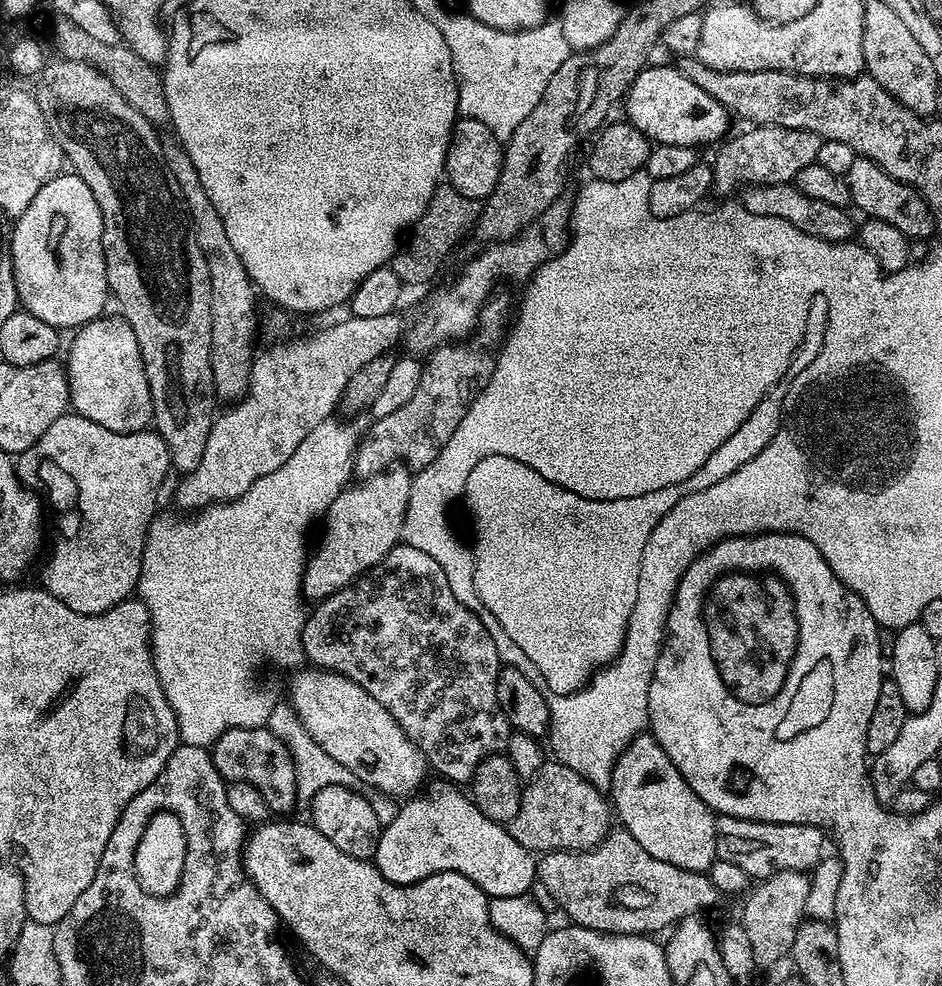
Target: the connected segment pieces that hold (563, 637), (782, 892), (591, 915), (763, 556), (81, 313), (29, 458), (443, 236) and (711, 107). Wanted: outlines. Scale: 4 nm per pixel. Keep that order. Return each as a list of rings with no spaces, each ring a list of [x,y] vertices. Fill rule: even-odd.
[[[487,456],[471,470],[469,477],[466,478],[462,504],[468,507],[468,512],[472,515],[472,536],[476,539],[476,544],[474,543],[476,565],[472,581],[478,590],[478,598],[483,611],[485,613],[488,611],[500,623],[501,630],[512,639],[513,646],[525,656],[523,659],[533,664],[544,675],[544,681],[551,695],[569,696],[571,692],[579,692],[597,670],[603,669],[616,659],[616,655],[624,645],[630,610],[634,610],[634,598],[638,598],[638,574],[642,574],[642,553],[646,550],[646,542],[650,534],[654,534],[654,526],[658,526],[661,518],[670,510],[674,510],[674,506],[678,506],[678,502],[685,494],[694,494],[698,490],[706,490],[706,486],[714,486],[712,480],[716,482],[716,476],[712,476],[712,468],[708,468],[708,463],[705,462],[695,474],[690,474],[690,478],[686,478],[686,482],[650,490],[634,498],[591,500],[550,482],[529,464],[523,464],[509,456]]]
[[[784,871],[775,873],[768,879],[761,879],[747,893],[742,927],[746,938],[750,938],[754,958],[761,965],[776,964],[783,956],[785,959],[791,953],[794,934],[806,916],[811,885],[807,871]]]
[[[623,828],[613,829],[606,835],[605,840],[596,848],[587,852],[572,853],[572,852],[554,852],[545,853],[537,861],[537,877],[539,883],[544,884],[549,894],[556,900],[557,904],[566,912],[567,916],[574,920],[581,928],[589,931],[597,931],[601,934],[609,935],[649,935],[656,933],[656,930],[660,930],[664,927],[667,929],[677,922],[683,920],[687,916],[697,915],[702,910],[706,910],[712,907],[718,899],[720,899],[720,893],[716,887],[712,884],[711,877],[707,874],[700,874],[698,872],[692,872],[693,869],[678,867],[676,864],[662,862],[661,859],[656,859],[649,851],[642,849],[642,846],[634,838],[632,834]]]
[[[769,532],[767,534],[757,534],[755,536],[732,536],[729,540],[720,540],[718,543],[703,552],[691,566],[682,574],[680,585],[676,591],[676,597],[672,603],[672,609],[668,615],[668,631],[664,638],[664,648],[660,651],[658,666],[654,670],[654,678],[650,682],[650,702],[648,703],[648,723],[650,725],[651,735],[666,750],[672,765],[680,771],[682,778],[698,794],[701,805],[706,809],[713,808],[716,814],[720,816],[733,816],[736,819],[756,821],[762,816],[762,823],[776,824],[776,808],[784,808],[784,816],[808,816],[808,800],[816,800],[816,776],[824,776],[824,768],[816,768],[816,760],[870,760],[870,753],[866,746],[866,730],[870,730],[870,714],[874,714],[874,705],[878,702],[878,690],[882,690],[882,682],[886,678],[886,661],[884,656],[878,650],[878,625],[875,618],[870,614],[870,610],[864,605],[864,600],[859,592],[851,592],[840,579],[830,570],[826,558],[805,536],[798,536],[795,532]],[[760,648],[760,660],[758,658],[724,658],[724,656],[756,656],[756,652],[726,652],[726,650],[756,650]],[[722,662],[760,662],[760,666],[722,666]],[[716,678],[760,678],[760,682],[720,682]],[[720,684],[760,684],[760,708],[740,708],[740,704],[732,704],[728,696],[724,696],[724,688]]]
[[[61,173],[15,220],[8,250],[12,254],[17,299],[23,309],[57,330],[79,328],[99,319],[110,289],[102,246],[102,214],[93,191],[75,173]]]
[[[65,414],[59,416],[50,426],[50,430],[46,430],[46,434],[42,434],[42,438],[38,438],[38,442],[34,442],[34,446],[30,446],[24,452],[19,453],[18,459],[15,461],[16,475],[21,484],[29,490],[35,490],[37,493],[44,492],[43,499],[53,504],[64,517],[60,520],[60,532],[64,537],[56,544],[56,553],[49,558],[44,564],[44,569],[40,572],[39,583],[45,592],[49,592],[54,598],[58,598],[66,606],[70,606],[70,610],[74,610],[78,614],[86,614],[87,616],[97,616],[106,610],[110,610],[114,606],[118,606],[122,601],[129,599],[137,591],[140,582],[140,571],[142,570],[142,558],[144,557],[144,543],[148,537],[148,527],[152,525],[153,520],[157,519],[156,503],[160,500],[160,487],[164,484],[168,472],[172,468],[172,455],[168,453],[168,444],[164,439],[156,433],[155,430],[145,430],[142,432],[115,432],[114,430],[106,430],[106,426],[98,426],[98,422],[90,422],[90,418],[78,416],[75,414]]]
[[[447,182],[440,183],[432,192],[422,218],[418,218],[418,222],[412,225],[402,247],[392,257],[390,266],[394,274],[398,274],[405,286],[430,283],[439,274],[444,259],[455,250],[456,243],[471,228],[473,231],[479,225],[481,211],[481,201],[466,198],[466,194],[458,194],[458,190],[454,190]]]
[[[646,66],[636,75],[623,97],[629,124],[644,132],[657,145],[696,148],[711,140],[723,141],[729,135],[730,113],[717,100],[710,98],[710,94],[706,94],[702,86],[694,86],[694,82],[683,76],[679,67],[652,67]]]

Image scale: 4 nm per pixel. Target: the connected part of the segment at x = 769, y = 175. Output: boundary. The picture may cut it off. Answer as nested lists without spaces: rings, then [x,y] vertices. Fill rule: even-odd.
[[[762,124],[747,130],[737,140],[725,139],[717,147],[721,148],[716,152],[716,160],[711,161],[712,187],[717,193],[732,192],[749,184],[791,184],[798,170],[806,170],[806,166],[816,163],[821,142],[818,134],[777,124]]]

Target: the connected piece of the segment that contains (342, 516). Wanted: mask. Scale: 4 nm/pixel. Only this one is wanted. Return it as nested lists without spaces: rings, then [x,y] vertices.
[[[404,470],[379,472],[376,476],[353,483],[328,508],[324,537],[316,553],[307,557],[304,565],[303,595],[309,601],[319,602],[333,596],[357,576],[380,563],[391,548],[401,543],[404,534],[404,510],[408,507],[408,495],[412,493],[410,476]]]

